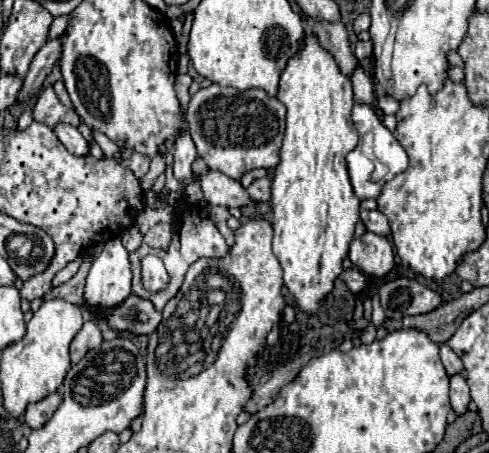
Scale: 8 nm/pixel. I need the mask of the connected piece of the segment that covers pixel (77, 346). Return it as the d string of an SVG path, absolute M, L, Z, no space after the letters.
M85 318L83 328L77 332L77 336L71 342L71 366L75 366L89 350L97 348L101 344L101 330L97 328L97 324L89 318Z

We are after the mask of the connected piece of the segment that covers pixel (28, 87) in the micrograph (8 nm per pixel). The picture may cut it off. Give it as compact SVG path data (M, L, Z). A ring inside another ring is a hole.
M49 40L33 58L29 72L25 76L23 92L19 92L19 102L27 102L43 84L45 76L51 72L53 64L59 60L59 40Z

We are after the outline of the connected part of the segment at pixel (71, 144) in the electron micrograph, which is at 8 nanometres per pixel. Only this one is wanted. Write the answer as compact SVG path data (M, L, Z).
M61 122L61 124L57 124L57 126L53 128L53 132L55 132L55 136L63 142L63 146L65 146L71 154L83 156L83 154L89 152L89 150L87 150L87 140L79 134L77 128Z

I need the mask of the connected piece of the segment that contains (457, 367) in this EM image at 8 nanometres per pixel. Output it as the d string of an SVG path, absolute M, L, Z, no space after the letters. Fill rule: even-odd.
M441 344L441 360L443 360L443 366L445 366L449 376L459 374L463 370L463 362L459 360L459 356L447 344Z

